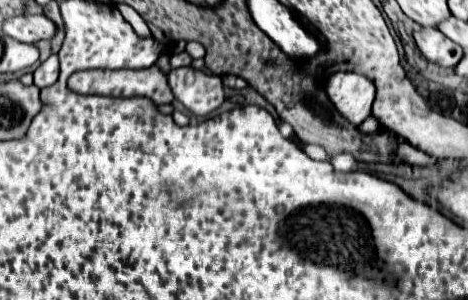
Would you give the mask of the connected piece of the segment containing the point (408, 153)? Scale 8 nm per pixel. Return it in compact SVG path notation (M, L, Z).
M396 139L396 155L410 165L436 165L436 159L408 145L404 139Z

